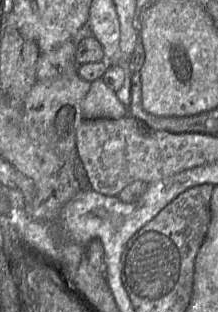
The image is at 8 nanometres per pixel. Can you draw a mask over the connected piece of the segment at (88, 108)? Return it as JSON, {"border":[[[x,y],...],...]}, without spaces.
{"border":[[[99,78],[90,83],[90,89],[82,103],[83,119],[119,119],[128,115],[127,107],[118,99],[116,92]]]}

